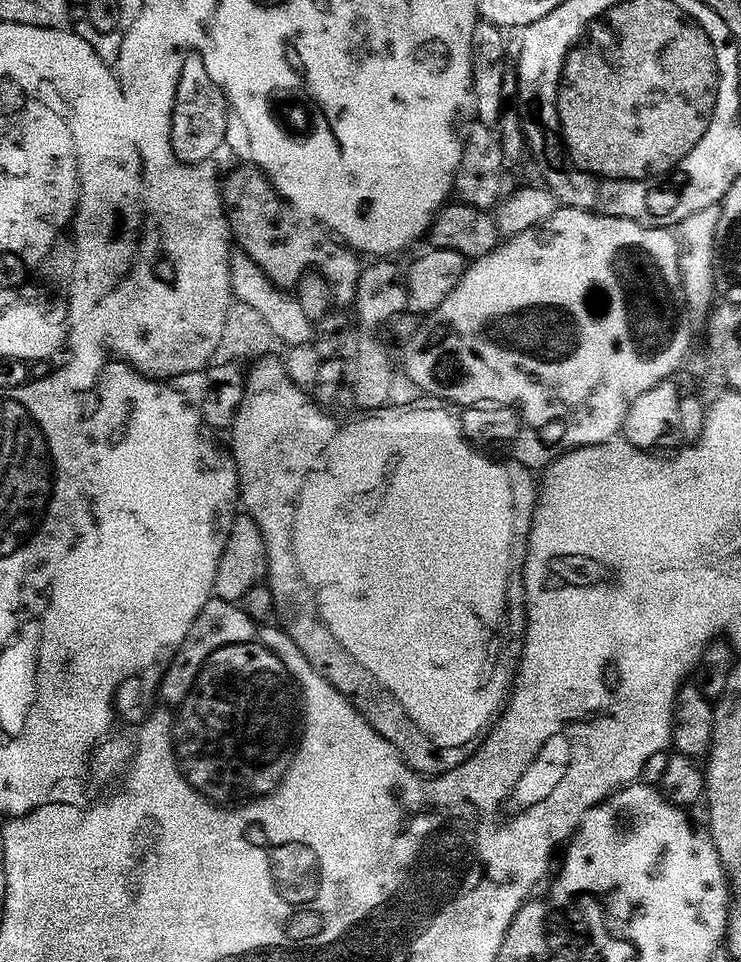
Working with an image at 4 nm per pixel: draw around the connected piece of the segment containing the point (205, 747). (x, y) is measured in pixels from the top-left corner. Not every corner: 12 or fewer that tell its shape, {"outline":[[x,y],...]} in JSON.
{"outline":[[263,645],[212,653],[175,721],[185,780],[268,798],[302,736]]}

